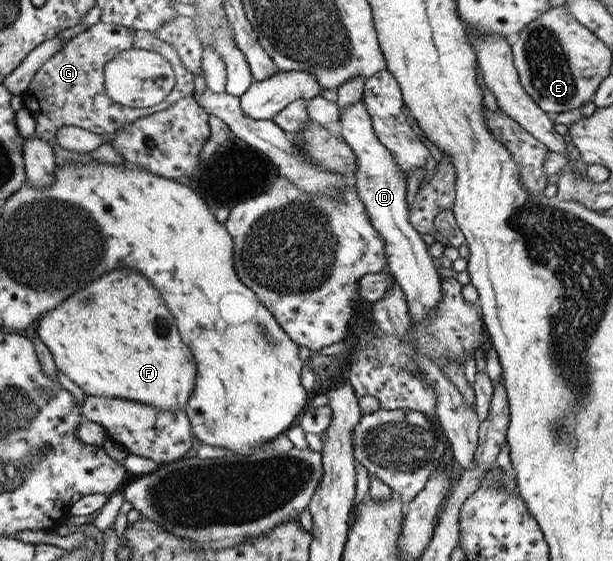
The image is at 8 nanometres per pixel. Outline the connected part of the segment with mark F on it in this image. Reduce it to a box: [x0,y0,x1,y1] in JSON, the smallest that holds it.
[37,269,195,411]

